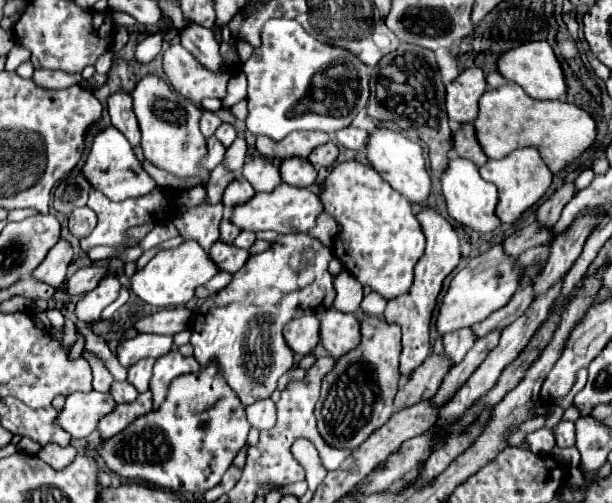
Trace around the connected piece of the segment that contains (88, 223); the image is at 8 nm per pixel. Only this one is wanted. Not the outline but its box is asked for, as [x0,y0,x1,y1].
[69,206,97,238]

